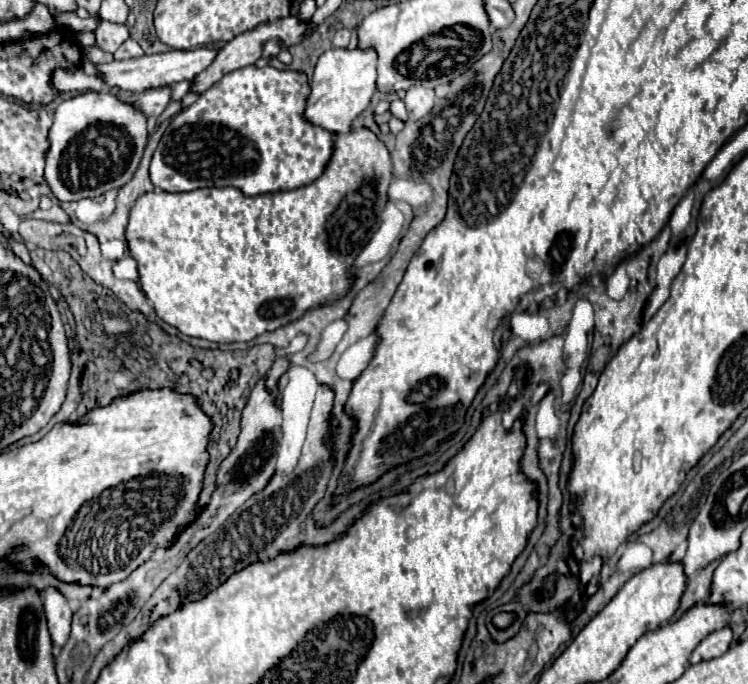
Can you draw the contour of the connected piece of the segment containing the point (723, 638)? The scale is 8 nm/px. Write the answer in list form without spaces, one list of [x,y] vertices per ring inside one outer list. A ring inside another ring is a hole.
[[[724,627],[720,631],[714,631],[710,633],[704,641],[700,641],[696,645],[696,649],[692,651],[692,657],[690,657],[690,663],[696,665],[700,661],[708,661],[708,659],[714,659],[714,657],[720,657],[728,651],[730,647],[730,641],[732,641],[732,631],[730,627]]]

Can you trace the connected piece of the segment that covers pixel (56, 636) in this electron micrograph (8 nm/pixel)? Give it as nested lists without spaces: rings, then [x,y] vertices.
[[[46,589],[42,595],[42,601],[44,601],[44,615],[48,621],[52,643],[54,647],[64,647],[70,637],[72,607],[56,589]]]

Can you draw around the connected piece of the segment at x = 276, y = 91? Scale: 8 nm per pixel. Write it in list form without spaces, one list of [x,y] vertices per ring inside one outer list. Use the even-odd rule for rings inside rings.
[[[248,65],[248,67],[242,67],[242,69],[236,69],[228,75],[224,75],[216,85],[212,85],[208,91],[204,91],[198,101],[194,101],[190,107],[182,109],[174,119],[172,123],[168,125],[168,129],[164,131],[156,151],[154,151],[154,157],[152,157],[152,163],[150,163],[150,179],[156,187],[160,187],[162,191],[194,191],[198,187],[238,187],[244,195],[260,195],[260,193],[272,193],[272,191],[286,191],[286,189],[296,189],[296,187],[302,187],[302,185],[308,185],[312,183],[314,179],[318,179],[330,159],[330,153],[332,153],[332,133],[326,131],[326,129],[320,129],[320,127],[314,127],[310,125],[308,121],[302,119],[302,111],[304,111],[304,103],[306,103],[306,97],[310,93],[310,85],[308,85],[308,79],[306,75],[302,73],[296,73],[296,71],[278,71],[270,65],[266,67],[256,67],[256,65]]]

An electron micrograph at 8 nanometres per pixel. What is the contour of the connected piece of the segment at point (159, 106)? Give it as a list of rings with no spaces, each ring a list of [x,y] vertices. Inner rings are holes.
[[[168,85],[164,89],[152,89],[148,93],[138,93],[138,95],[124,93],[120,89],[110,89],[110,91],[114,91],[122,101],[134,103],[146,117],[158,117],[158,115],[162,115],[166,105],[172,99],[172,87],[168,87]]]

